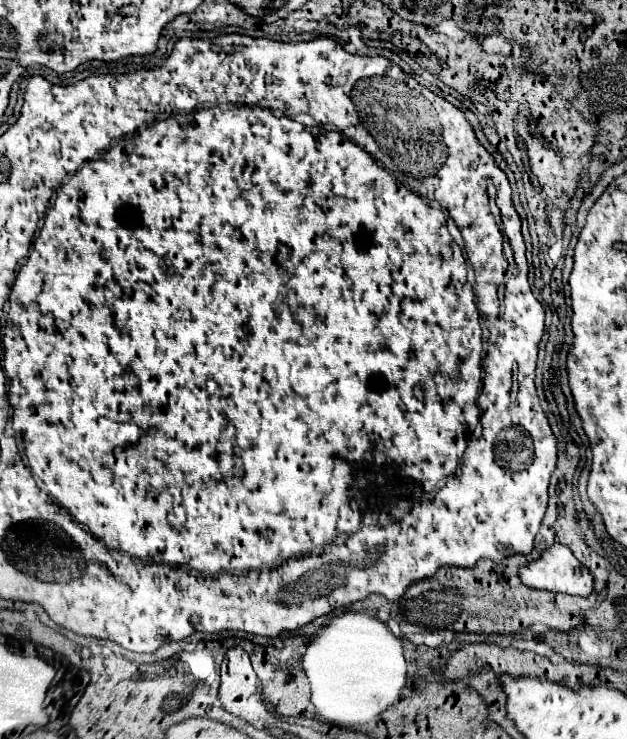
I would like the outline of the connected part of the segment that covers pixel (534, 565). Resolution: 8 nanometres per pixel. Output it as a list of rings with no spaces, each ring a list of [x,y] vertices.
[[[552,545],[540,553],[540,559],[518,569],[518,577],[526,587],[554,593],[586,597],[594,589],[594,579],[586,567],[578,563],[566,545]]]

